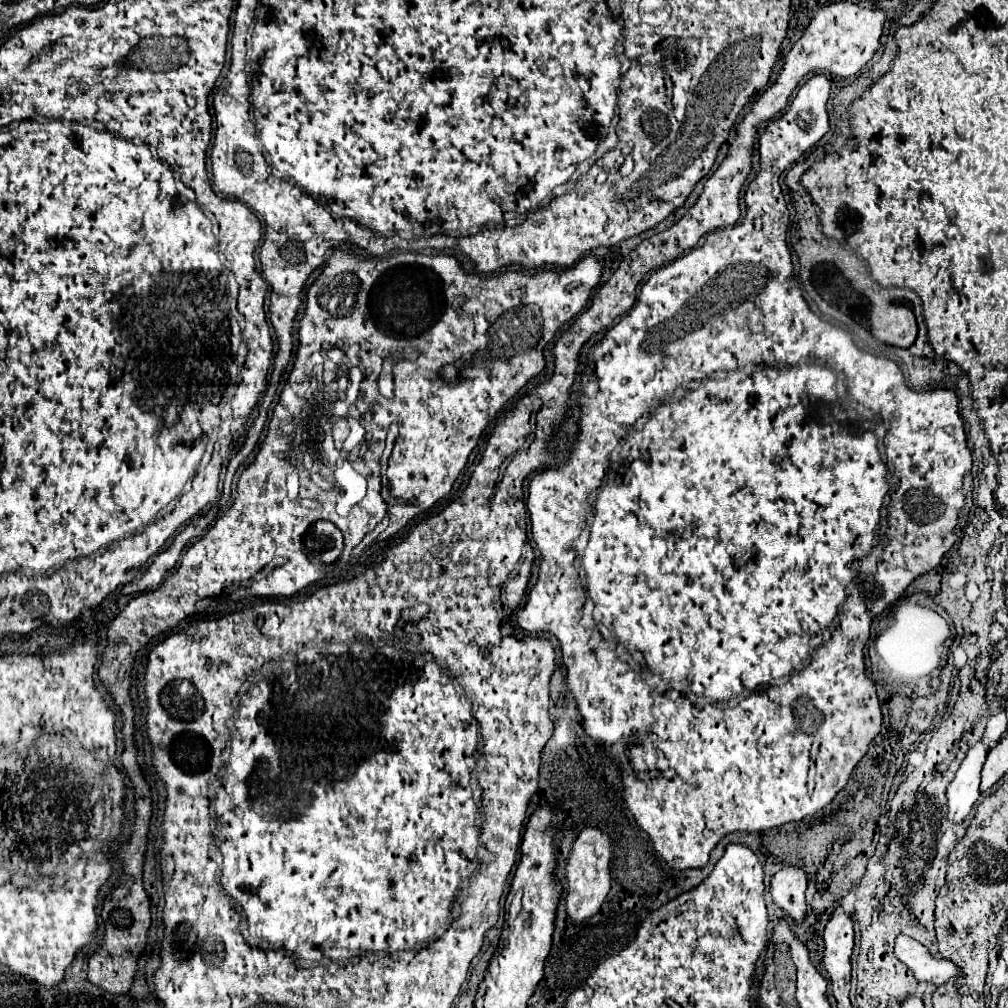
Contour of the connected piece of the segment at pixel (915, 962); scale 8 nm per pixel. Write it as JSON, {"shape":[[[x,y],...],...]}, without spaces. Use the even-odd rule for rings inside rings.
{"shape":[[[900,934],[894,942],[894,956],[914,972],[918,982],[932,982],[940,986],[960,974],[956,964],[950,964],[950,960],[940,956],[932,956],[926,946],[904,934]]]}

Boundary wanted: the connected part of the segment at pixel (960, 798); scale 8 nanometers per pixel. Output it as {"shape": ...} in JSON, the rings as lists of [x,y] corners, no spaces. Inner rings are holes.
{"shape":[[[976,742],[968,750],[964,762],[960,764],[954,780],[950,782],[950,786],[946,790],[946,798],[948,798],[946,818],[954,824],[960,824],[970,814],[976,800],[980,798],[978,784],[980,784],[980,772],[982,772],[986,754],[988,754],[988,750],[980,742]]]}

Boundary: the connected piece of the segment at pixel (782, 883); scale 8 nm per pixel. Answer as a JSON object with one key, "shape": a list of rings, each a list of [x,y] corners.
{"shape":[[[784,868],[772,876],[772,900],[796,922],[802,924],[806,916],[806,874],[800,868]]]}

